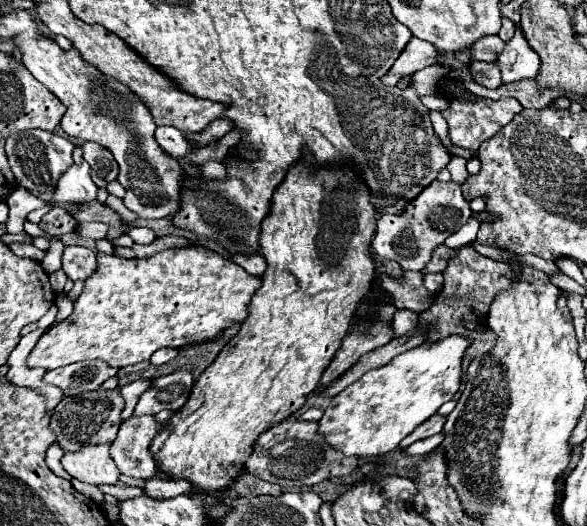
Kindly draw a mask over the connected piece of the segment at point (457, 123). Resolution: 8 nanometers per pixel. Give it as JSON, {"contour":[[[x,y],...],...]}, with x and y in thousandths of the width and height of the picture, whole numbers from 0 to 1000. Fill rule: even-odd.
{"contour":[[[763,179],[767,186],[767,202],[753,213],[753,221],[760,224],[763,240],[767,240],[767,266],[784,278],[801,285],[804,293],[814,285],[814,278],[831,266],[835,259],[842,259],[855,240],[862,240],[882,213],[889,213],[889,202],[876,190],[876,186],[855,186],[848,194],[842,190],[828,190],[828,186],[814,186],[811,194],[797,194],[797,190],[777,190]]]}

